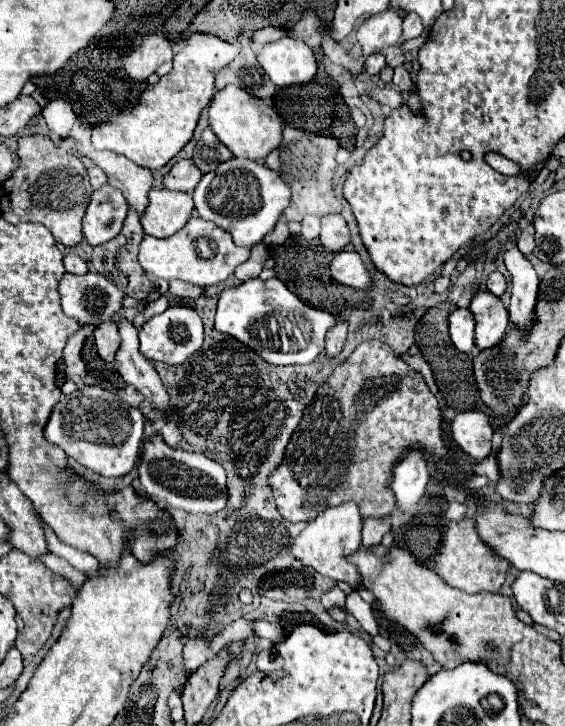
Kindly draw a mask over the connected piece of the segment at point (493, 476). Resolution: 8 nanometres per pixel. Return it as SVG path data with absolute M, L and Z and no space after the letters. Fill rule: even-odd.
M487 456L485 460L479 462L481 464L481 474L489 478L489 482L493 484L493 488L497 486L497 482L501 480L501 474L499 474L499 464L497 464L497 458L495 456Z

